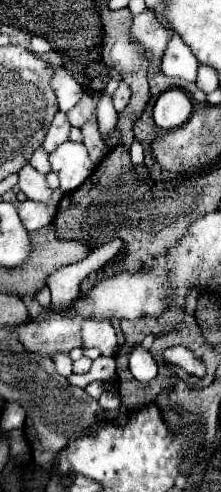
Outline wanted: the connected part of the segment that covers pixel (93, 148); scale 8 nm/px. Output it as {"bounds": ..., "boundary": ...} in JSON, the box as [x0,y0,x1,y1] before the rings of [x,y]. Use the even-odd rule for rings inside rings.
{"bounds":[81,121,107,161],"boundary":[[[89,121],[85,125],[81,125],[81,135],[83,135],[83,145],[87,147],[89,155],[93,161],[101,161],[105,155],[107,155],[107,147],[99,135],[99,129],[97,129],[97,123]]]}

